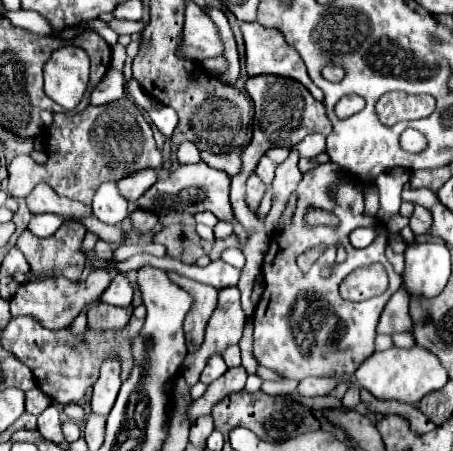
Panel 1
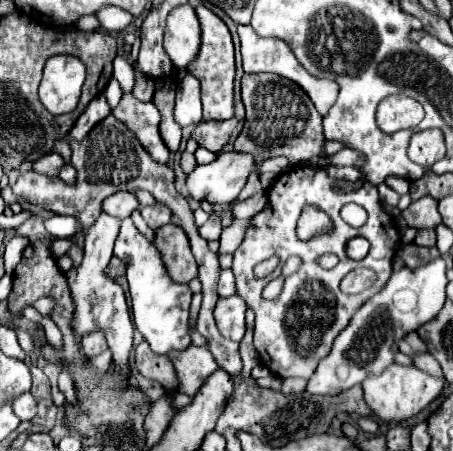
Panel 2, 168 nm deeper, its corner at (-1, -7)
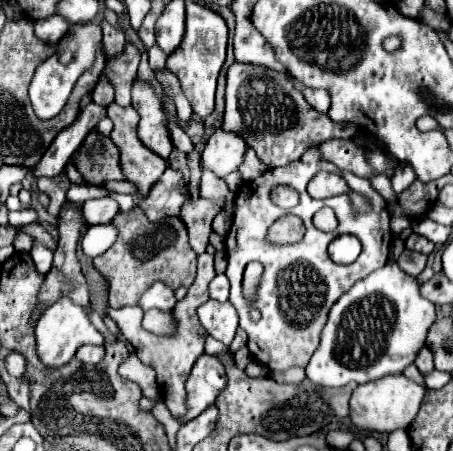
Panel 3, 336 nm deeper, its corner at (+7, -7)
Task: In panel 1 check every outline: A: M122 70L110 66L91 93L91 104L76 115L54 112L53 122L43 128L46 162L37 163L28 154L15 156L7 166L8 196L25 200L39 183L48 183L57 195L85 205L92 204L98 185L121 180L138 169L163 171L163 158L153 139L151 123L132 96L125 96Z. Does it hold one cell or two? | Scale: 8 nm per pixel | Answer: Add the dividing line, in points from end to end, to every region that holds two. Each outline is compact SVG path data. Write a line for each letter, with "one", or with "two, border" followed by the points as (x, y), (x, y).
A: two, border (124, 96), (103, 104), (91, 104)

